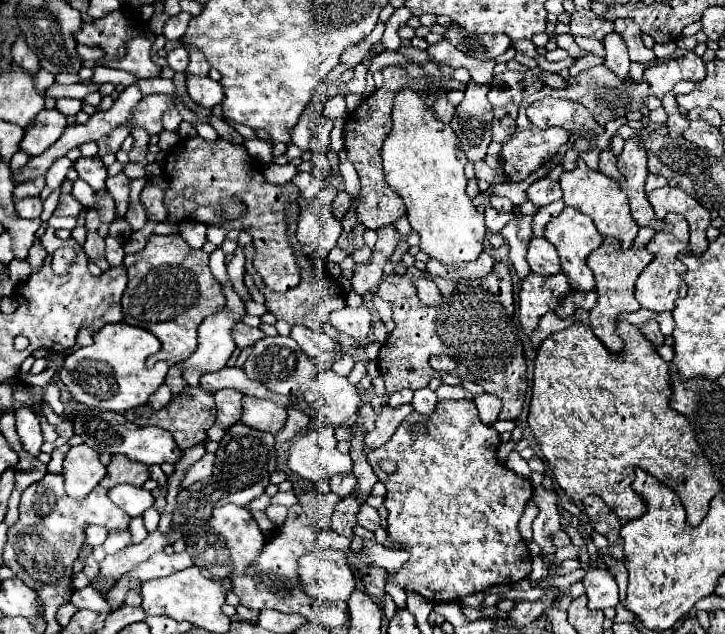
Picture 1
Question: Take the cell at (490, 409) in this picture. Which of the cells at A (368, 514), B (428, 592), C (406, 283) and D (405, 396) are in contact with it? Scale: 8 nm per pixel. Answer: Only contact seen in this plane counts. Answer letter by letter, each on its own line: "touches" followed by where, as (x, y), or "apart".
A: apart
B: touches (478, 414)
C: touches (496, 397)
D: apart

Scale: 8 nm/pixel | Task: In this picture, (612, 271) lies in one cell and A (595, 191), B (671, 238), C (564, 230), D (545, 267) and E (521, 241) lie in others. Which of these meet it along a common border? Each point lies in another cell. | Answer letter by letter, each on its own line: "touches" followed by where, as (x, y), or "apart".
A: touches (619, 240)
B: touches (640, 274)
C: touches (588, 265)
D: apart
E: apart

